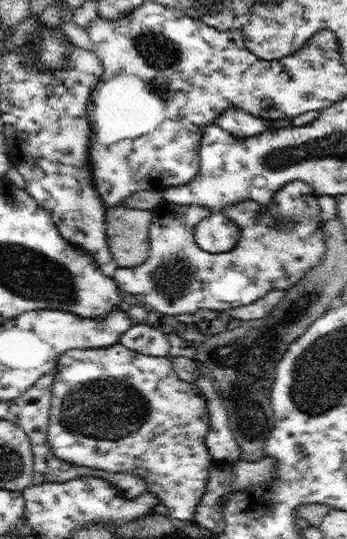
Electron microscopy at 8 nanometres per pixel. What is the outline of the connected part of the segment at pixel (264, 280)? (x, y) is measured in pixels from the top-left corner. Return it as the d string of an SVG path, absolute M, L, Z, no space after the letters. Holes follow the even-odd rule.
M303 180L284 183L266 207L250 199L220 212L239 226L240 238L228 252L212 254L202 250L194 238L196 225L208 213L206 209L198 204L176 205L163 200L152 210L148 258L140 266L116 269L112 277L118 288L164 314L204 308L226 310L255 303L272 290L288 290L324 260L319 196ZM279 220L285 223L277 224Z

